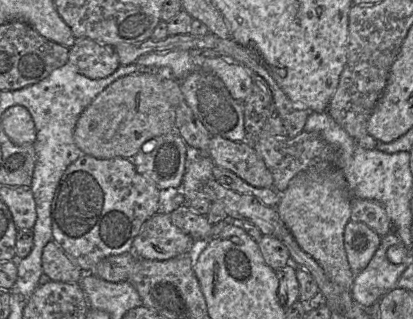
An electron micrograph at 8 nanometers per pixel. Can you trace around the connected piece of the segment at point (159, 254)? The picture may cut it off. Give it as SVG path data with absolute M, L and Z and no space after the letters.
M156 213L143 225L133 241L138 258L164 261L189 253L195 241L171 221L170 215Z

